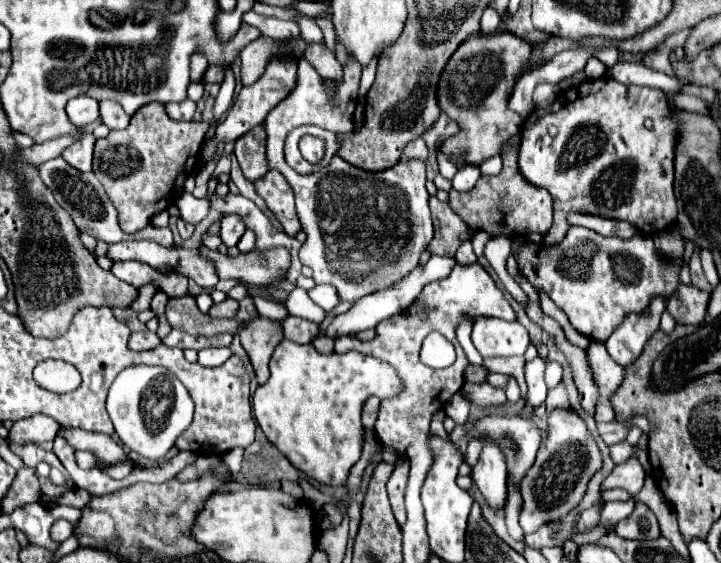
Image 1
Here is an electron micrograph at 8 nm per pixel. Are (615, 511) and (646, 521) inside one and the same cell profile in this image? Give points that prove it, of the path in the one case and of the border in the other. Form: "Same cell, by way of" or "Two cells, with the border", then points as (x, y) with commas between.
Two cells, with the border (615, 529), (615, 527), (624, 518), (627, 518), (634, 511), (635, 503)

